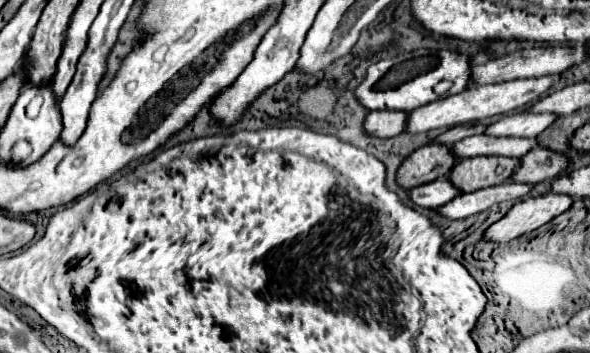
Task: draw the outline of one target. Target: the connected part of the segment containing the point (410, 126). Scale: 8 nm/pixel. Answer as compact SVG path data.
M541 76L541 78L529 78L529 80L511 80L501 84L487 84L487 86L469 86L465 92L435 100L433 104L425 104L421 108L415 108L409 112L409 120L405 122L407 134L419 134L433 128L451 128L467 122L479 122L491 116L499 116L505 112L515 112L525 108L527 104L533 104L541 98L545 90L549 90L557 82L557 76Z

